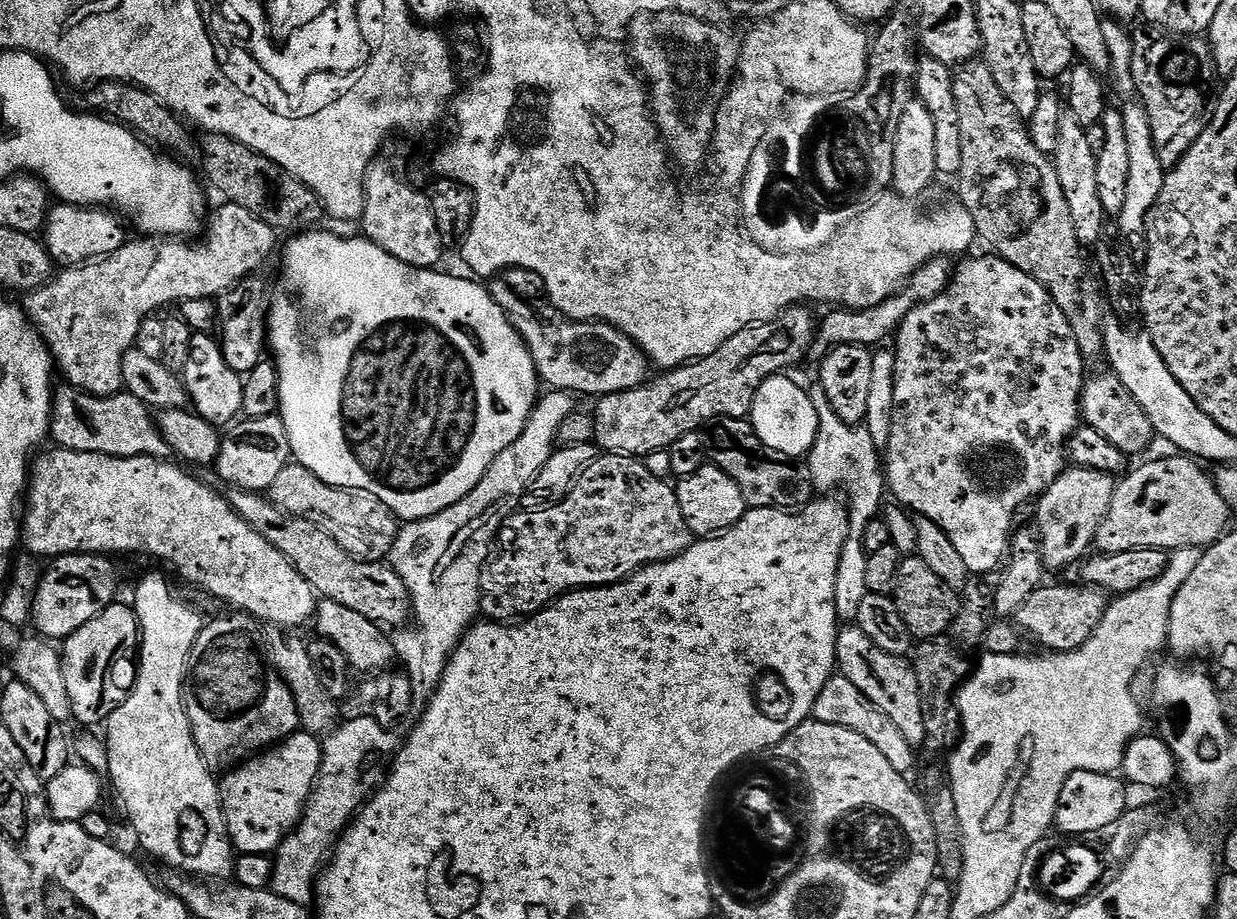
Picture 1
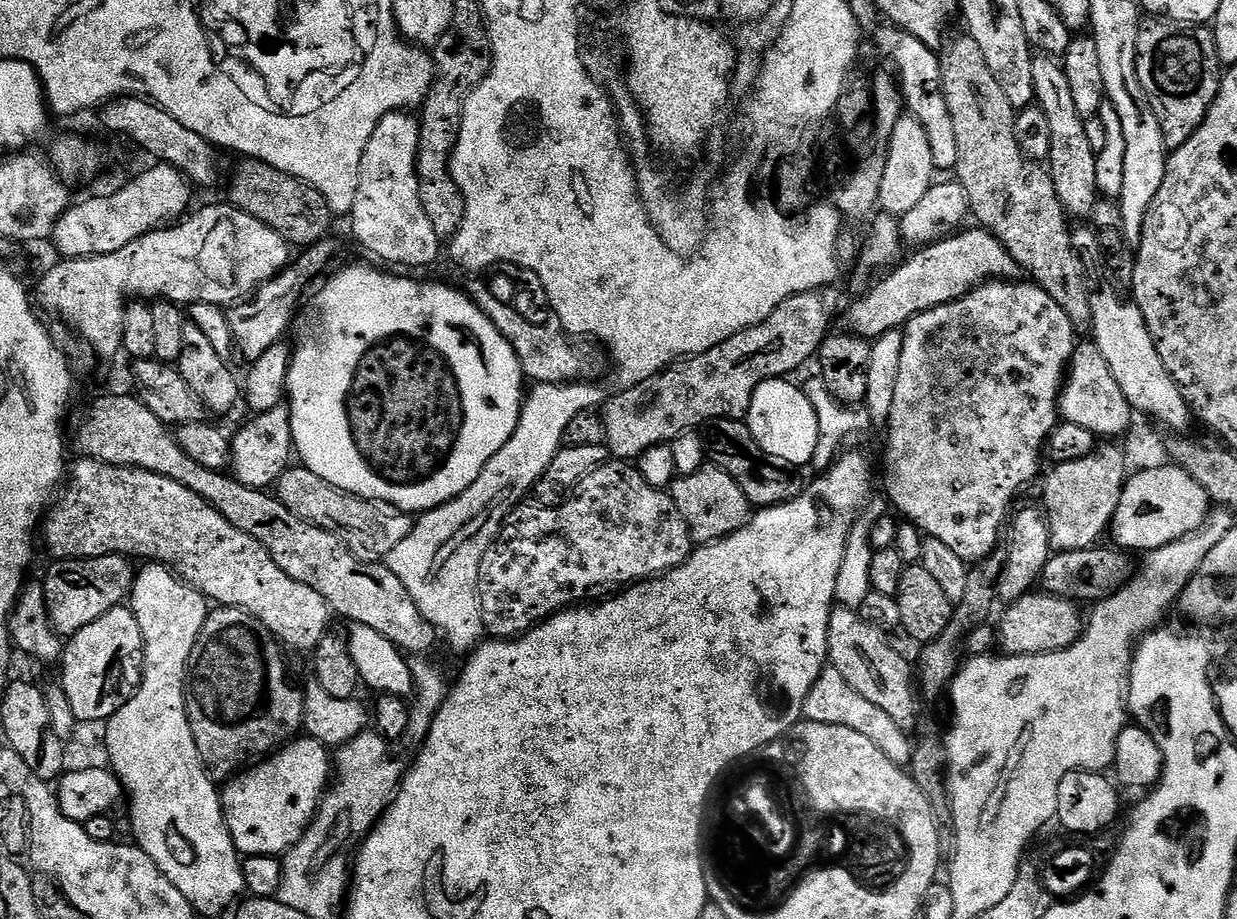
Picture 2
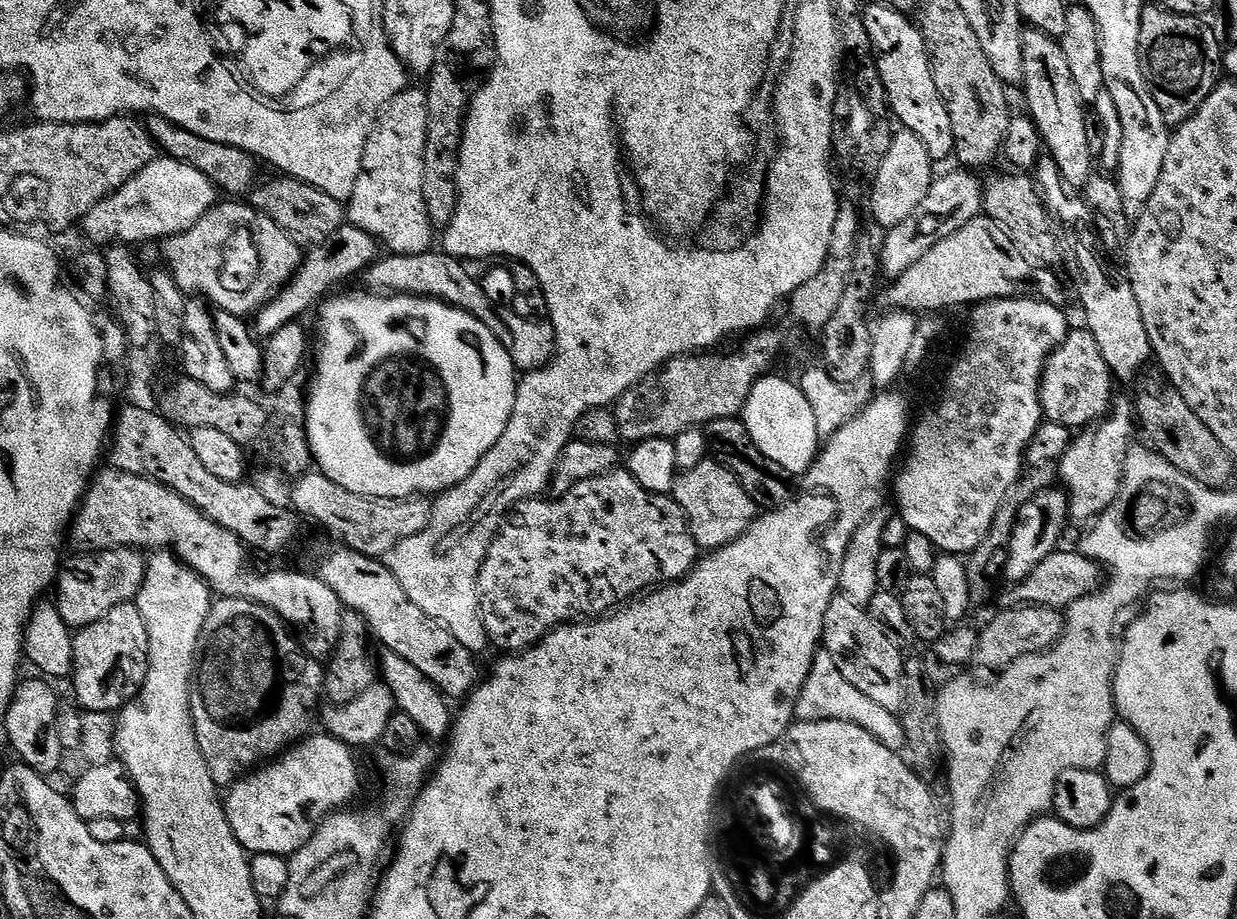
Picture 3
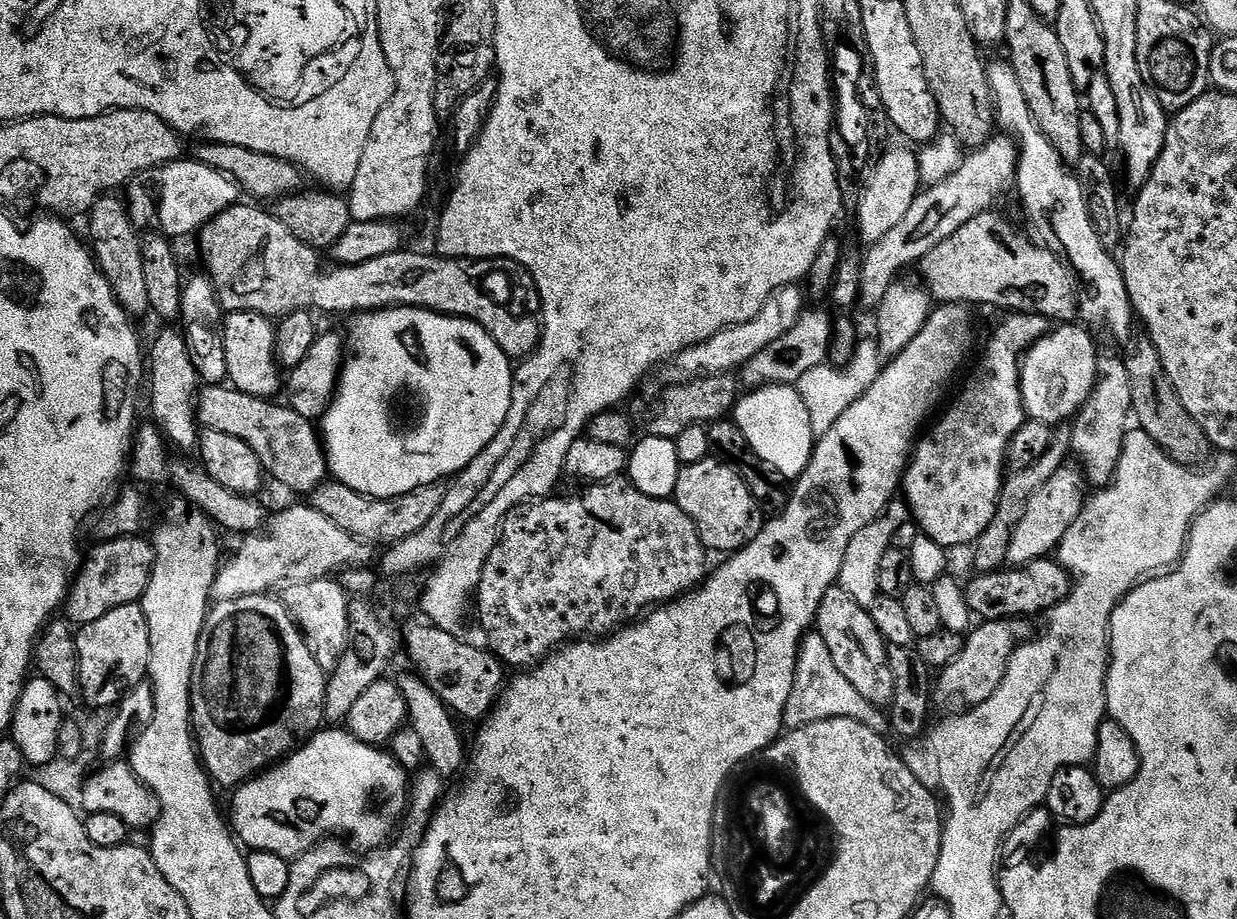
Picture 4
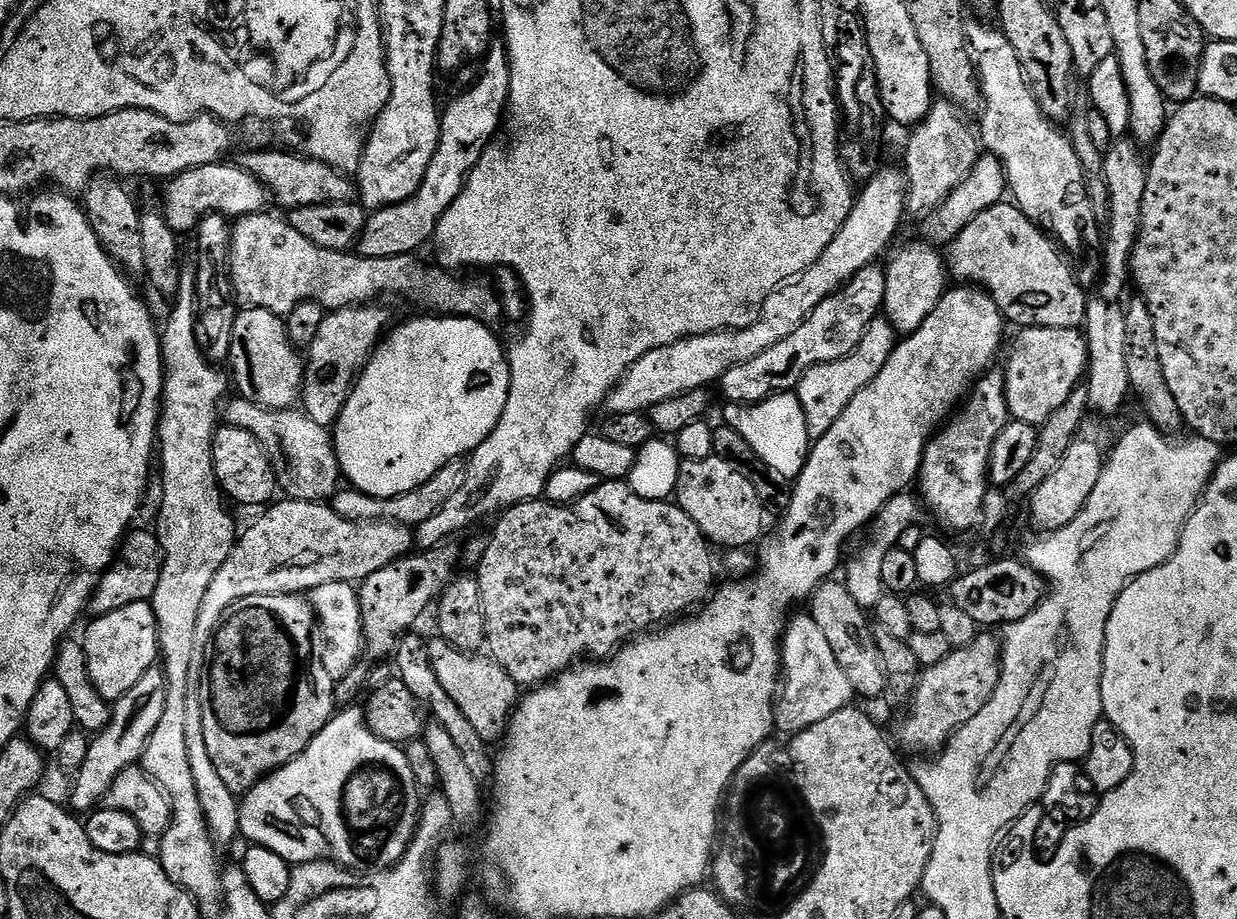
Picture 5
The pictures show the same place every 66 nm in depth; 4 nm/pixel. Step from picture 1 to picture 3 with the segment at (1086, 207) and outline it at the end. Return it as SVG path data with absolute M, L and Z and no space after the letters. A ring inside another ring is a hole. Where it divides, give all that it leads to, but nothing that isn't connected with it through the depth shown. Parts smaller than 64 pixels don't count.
M1025 27L1022 55L1025 63L1022 91L1028 99L1027 115L1035 122L1043 147L1058 166L1065 185L1072 190L1083 189L1084 183L1094 174L1094 158L1086 143L1086 118L1089 113L1086 105L1078 98L1070 65L1066 63L1066 54L1062 54L1057 37L1042 34L1037 28Z

